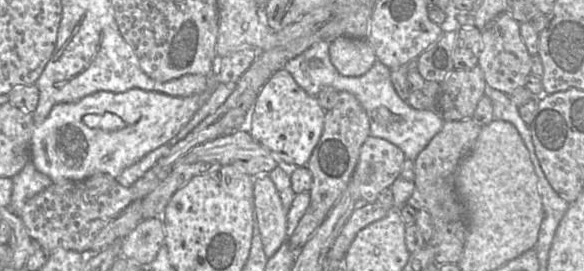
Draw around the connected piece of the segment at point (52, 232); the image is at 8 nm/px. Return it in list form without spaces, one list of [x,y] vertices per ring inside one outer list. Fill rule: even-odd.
[[[97,173],[81,181],[52,183],[26,202],[20,217],[29,235],[42,248],[51,252],[63,248],[83,253],[90,251],[101,229],[132,202],[132,187],[125,188],[109,174]]]

